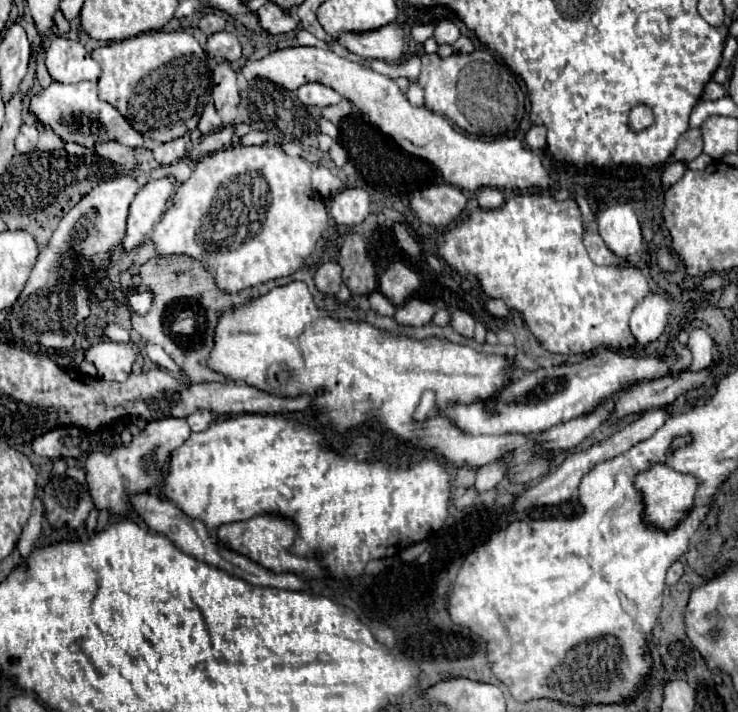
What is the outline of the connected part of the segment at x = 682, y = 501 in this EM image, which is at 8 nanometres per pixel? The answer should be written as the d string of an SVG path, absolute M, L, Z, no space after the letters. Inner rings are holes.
M665 463L651 465L647 471L637 473L633 483L637 485L637 491L643 497L643 521L645 521L645 525L649 525L657 531L673 531L687 517L687 513L695 505L697 485L701 485L697 481L697 477L679 473Z

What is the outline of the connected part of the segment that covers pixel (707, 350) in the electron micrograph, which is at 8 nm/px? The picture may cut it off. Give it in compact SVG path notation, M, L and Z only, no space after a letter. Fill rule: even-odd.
M693 329L689 333L689 343L687 347L691 349L693 353L693 363L691 363L691 371L697 371L697 369L703 369L707 367L711 361L713 361L713 337L709 333L705 333L703 329Z

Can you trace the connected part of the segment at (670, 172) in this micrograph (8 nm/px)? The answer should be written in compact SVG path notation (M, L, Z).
M671 163L671 165L667 165L665 171L663 171L663 185L669 187L669 185L677 183L683 177L685 171L687 171L685 163Z

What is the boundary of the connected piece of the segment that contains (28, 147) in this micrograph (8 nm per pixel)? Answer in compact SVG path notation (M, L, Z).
M23 125L19 135L17 135L17 151L19 153L29 153L35 149L37 145L37 139L39 139L39 127L37 125Z

